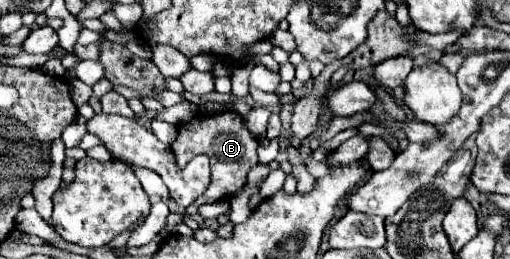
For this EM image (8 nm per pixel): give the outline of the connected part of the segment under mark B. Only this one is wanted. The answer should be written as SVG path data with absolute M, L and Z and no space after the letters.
M222 111L222 113L208 113L208 115L196 115L188 123L178 125L178 137L172 143L172 151L176 155L178 167L186 167L186 163L204 153L210 157L212 165L212 185L206 189L204 195L200 195L188 209L186 215L196 215L198 207L204 203L216 203L222 199L230 199L246 185L246 173L252 165L258 163L258 141L252 137L252 133L244 127L242 119L236 115L236 111Z

